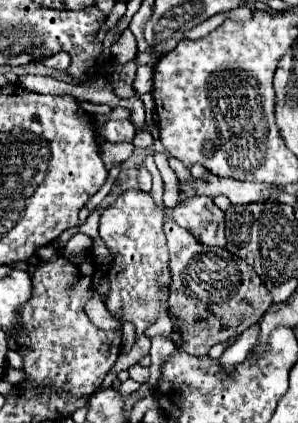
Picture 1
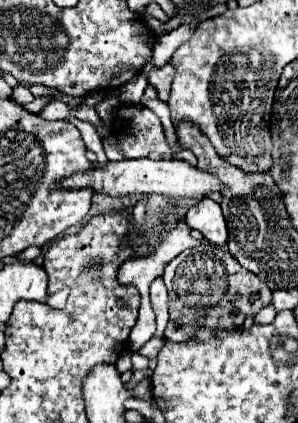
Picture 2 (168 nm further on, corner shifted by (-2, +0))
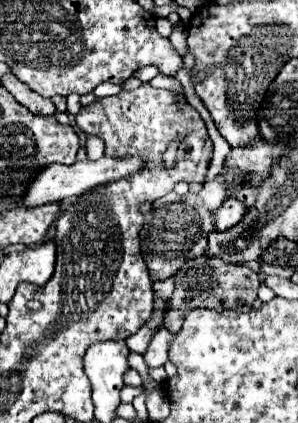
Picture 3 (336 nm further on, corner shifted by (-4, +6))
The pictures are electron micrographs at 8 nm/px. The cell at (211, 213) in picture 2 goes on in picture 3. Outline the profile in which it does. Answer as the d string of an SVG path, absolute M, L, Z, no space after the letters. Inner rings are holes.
M226 199L220 205L220 209L216 209L216 213L212 213L212 217L214 217L214 229L226 231L244 217L244 205L238 199Z

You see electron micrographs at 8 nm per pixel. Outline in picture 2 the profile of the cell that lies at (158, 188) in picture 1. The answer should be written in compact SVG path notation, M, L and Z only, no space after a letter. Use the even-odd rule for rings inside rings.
M194 247L182 251L176 259L172 259L164 269L164 283L168 287L168 311L170 321L166 325L164 337L170 341L186 341L196 327L210 327L210 329L232 329L244 323L248 315L256 315L262 307L270 305L272 291L262 283L256 275L250 275L228 251L222 251L218 247Z

